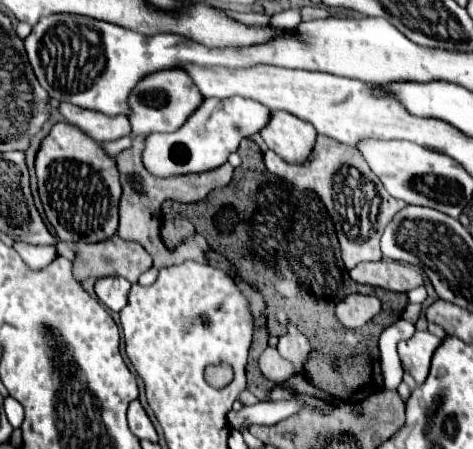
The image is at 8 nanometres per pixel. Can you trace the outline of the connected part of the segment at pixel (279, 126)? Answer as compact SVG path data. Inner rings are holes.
M271 111L269 123L259 131L271 151L289 163L307 161L315 145L315 127L291 113Z

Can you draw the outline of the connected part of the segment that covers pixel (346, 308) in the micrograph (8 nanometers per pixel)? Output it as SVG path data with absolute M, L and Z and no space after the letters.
M349 295L337 303L335 313L349 329L359 329L381 311L381 301L371 295Z

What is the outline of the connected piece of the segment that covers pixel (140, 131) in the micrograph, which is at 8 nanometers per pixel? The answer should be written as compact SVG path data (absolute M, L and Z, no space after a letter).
M163 69L161 73L149 73L131 89L131 97L127 99L127 105L131 105L131 123L133 131L137 135L147 135L153 131L159 133L173 133L177 131L187 117L197 109L197 105L203 101L203 95L195 87L195 83L189 79L187 73L179 69Z

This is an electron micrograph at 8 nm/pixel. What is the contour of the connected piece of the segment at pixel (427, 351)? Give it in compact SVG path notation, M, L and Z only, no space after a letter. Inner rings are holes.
M417 331L411 339L399 343L399 355L403 369L413 375L417 385L421 385L429 375L429 365L441 339L429 331Z

